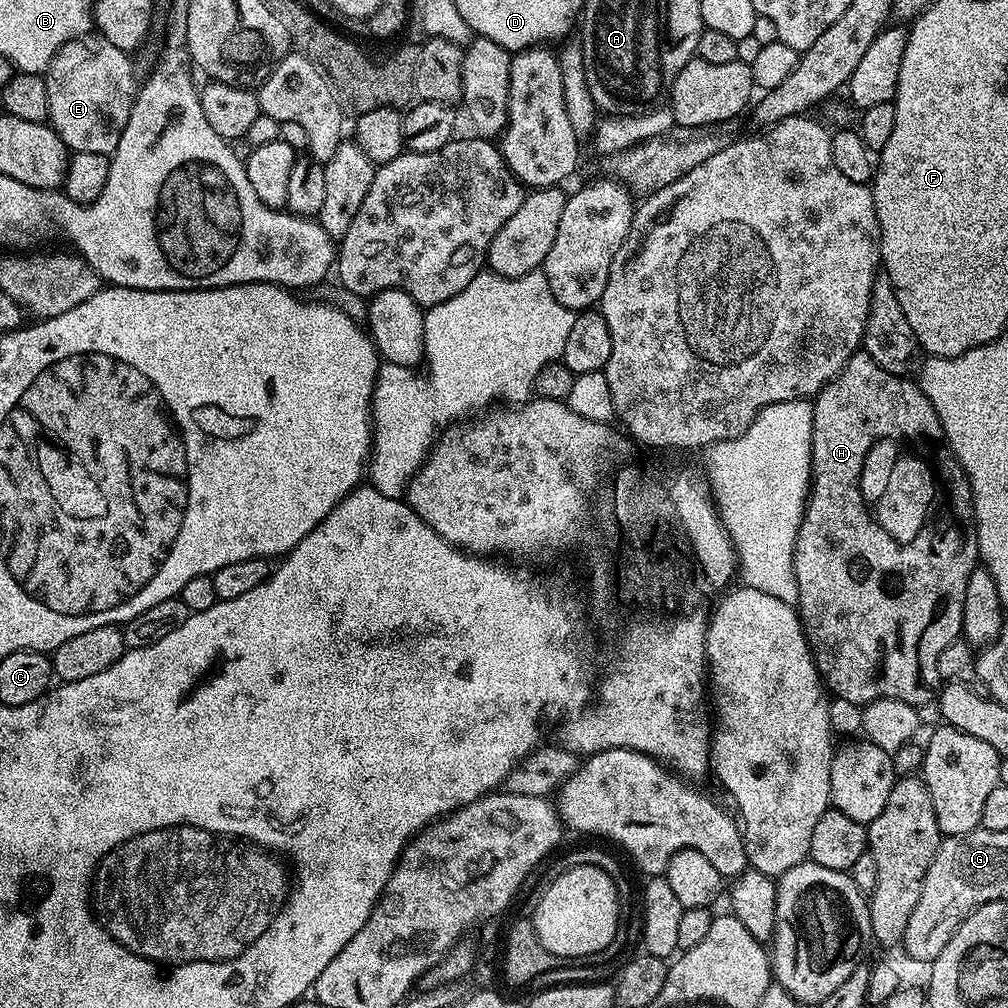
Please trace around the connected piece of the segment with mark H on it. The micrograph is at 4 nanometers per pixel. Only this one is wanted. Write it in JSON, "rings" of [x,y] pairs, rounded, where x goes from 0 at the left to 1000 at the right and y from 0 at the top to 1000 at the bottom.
{"rings":[[[856,347],[849,349],[842,355],[837,366],[833,368],[833,372],[827,374],[827,376],[809,393],[805,398],[805,402],[806,479],[802,485],[802,494],[798,501],[798,513],[794,516],[794,525],[790,531],[790,541],[788,542],[786,557],[788,558],[788,573],[792,577],[792,593],[790,594],[792,610],[795,619],[798,620],[798,631],[802,634],[802,643],[806,646],[806,655],[810,658],[810,664],[813,666],[813,673],[818,684],[820,684],[820,686],[830,694],[838,694],[844,698],[856,700],[863,696],[867,696],[871,692],[891,692],[900,698],[916,700],[920,694],[928,695],[930,693],[931,684],[935,679],[933,670],[931,669],[931,649],[935,649],[935,645],[938,645],[938,641],[942,641],[942,637],[946,637],[953,630],[954,597],[958,597],[958,577],[962,573],[964,566],[970,562],[972,543],[968,540],[968,521],[966,519],[966,509],[964,507],[964,483],[960,477],[960,472],[954,466],[952,459],[948,457],[948,451],[940,445],[940,438],[937,435],[937,428],[933,422],[931,411],[927,407],[923,395],[919,395],[919,391],[913,385],[912,380],[901,373],[883,371],[883,367],[875,367],[875,363],[871,363],[871,359],[867,359],[863,356],[860,349]]]}

